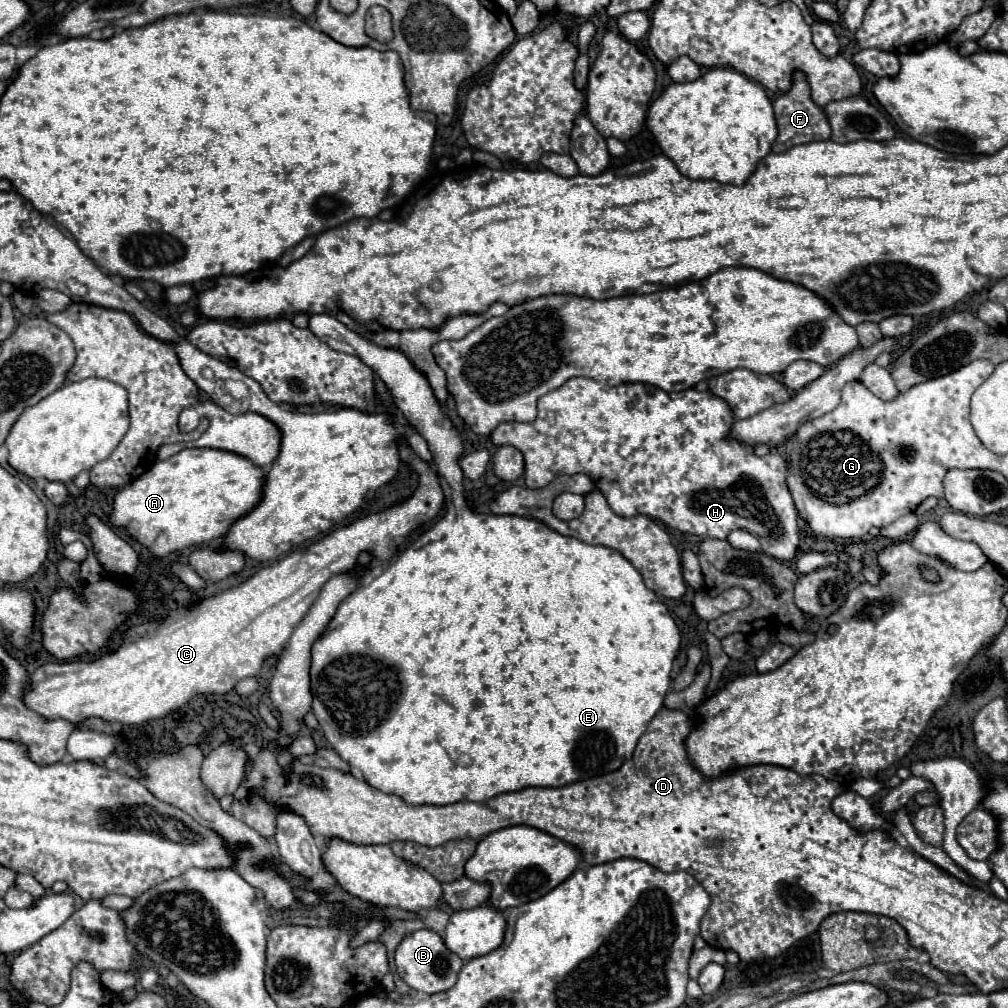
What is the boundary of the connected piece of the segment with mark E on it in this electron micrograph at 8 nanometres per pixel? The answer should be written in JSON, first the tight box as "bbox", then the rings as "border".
{"bbox":[308,313,680,805],"border":[[[330,313],[310,315],[308,329],[332,349],[358,355],[386,383],[404,419],[412,423],[412,427],[428,441],[434,455],[434,469],[440,475],[440,485],[446,493],[448,507],[446,515],[426,533],[422,533],[386,571],[382,571],[377,577],[367,575],[361,579],[357,589],[340,603],[334,617],[326,625],[326,631],[312,645],[312,711],[330,747],[350,767],[358,769],[368,785],[384,793],[398,795],[408,805],[450,805],[458,801],[484,803],[500,793],[520,791],[526,787],[564,787],[620,769],[620,765],[632,757],[640,735],[646,731],[652,717],[662,709],[664,697],[670,691],[670,669],[680,649],[680,631],[666,605],[644,585],[634,565],[616,549],[588,545],[576,537],[564,537],[536,519],[516,515],[458,515],[456,495],[448,493],[462,491],[464,475],[458,465],[458,457],[462,455],[462,439],[452,421],[438,407],[428,379],[420,371],[416,371],[400,351],[378,347],[362,339]]]}

